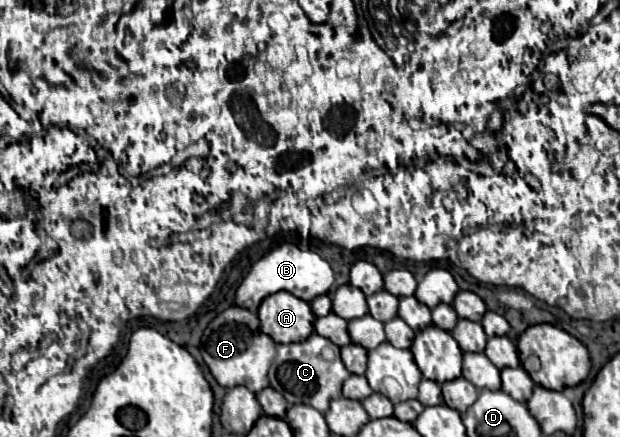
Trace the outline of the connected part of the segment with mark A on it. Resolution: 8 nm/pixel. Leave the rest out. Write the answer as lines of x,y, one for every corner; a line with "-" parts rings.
274,293
262,301
258,309
262,331
276,343
304,341
314,331
316,315
310,303
294,297
292,293

